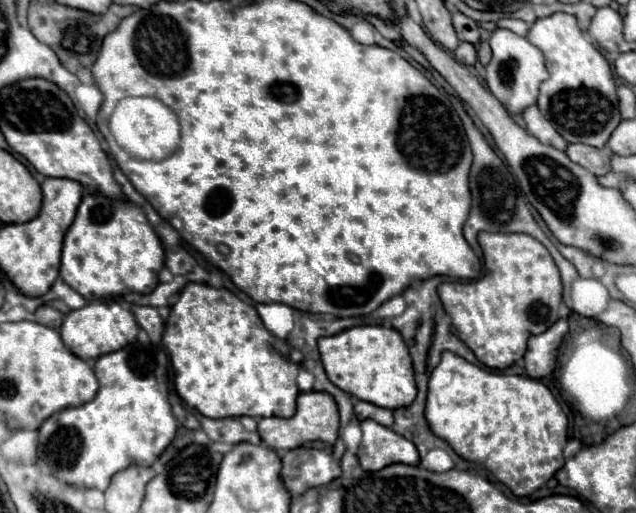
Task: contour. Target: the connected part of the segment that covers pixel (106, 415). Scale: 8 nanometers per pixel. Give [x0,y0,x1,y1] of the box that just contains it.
[39,343,177,491]

